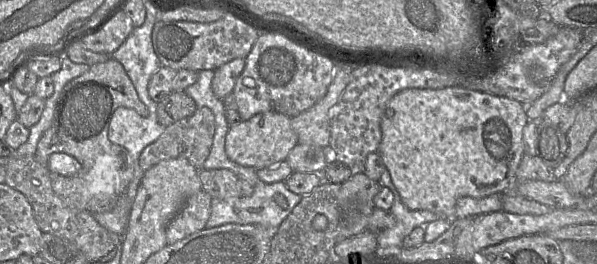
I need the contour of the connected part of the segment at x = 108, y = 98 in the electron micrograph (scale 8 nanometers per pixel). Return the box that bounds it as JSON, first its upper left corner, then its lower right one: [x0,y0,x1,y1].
[33,58,149,214]

